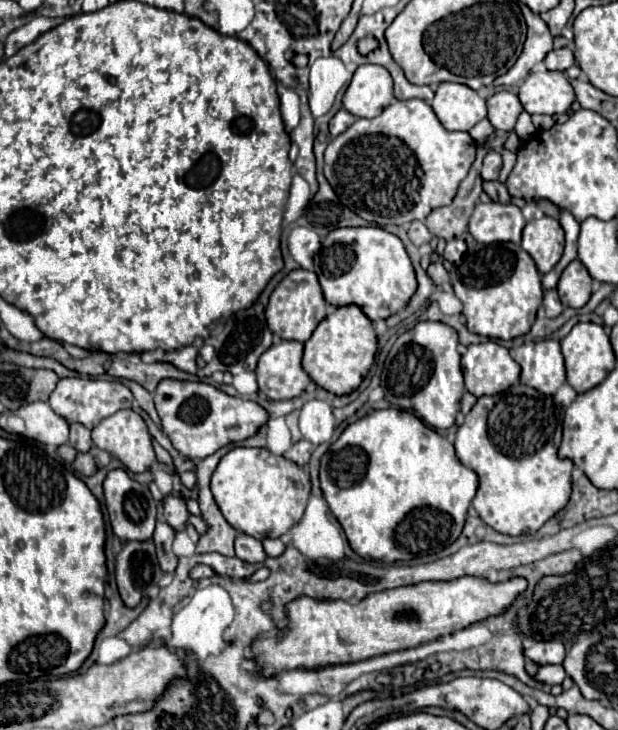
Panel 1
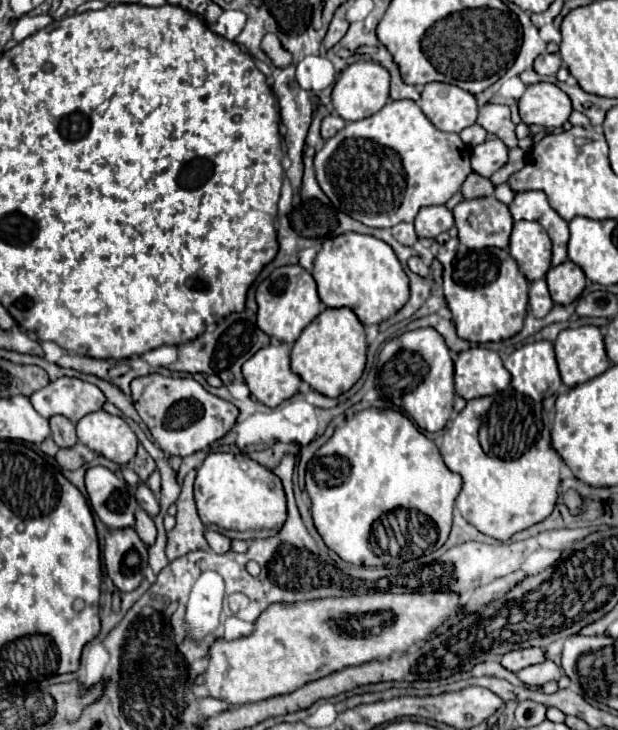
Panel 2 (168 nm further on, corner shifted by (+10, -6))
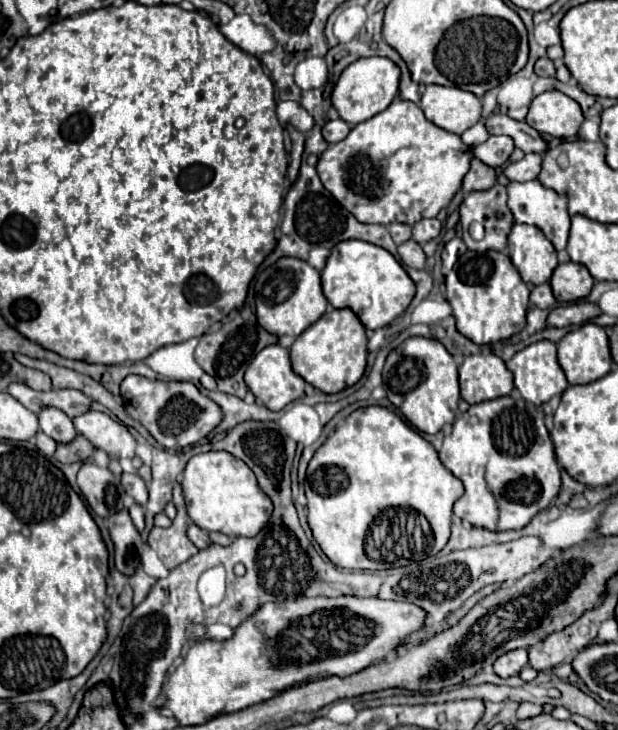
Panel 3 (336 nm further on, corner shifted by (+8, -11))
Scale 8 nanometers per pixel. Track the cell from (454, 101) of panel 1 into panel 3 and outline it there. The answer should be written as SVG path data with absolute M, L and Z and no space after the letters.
M427 85L419 107L431 123L457 135L481 119L481 101L459 87Z

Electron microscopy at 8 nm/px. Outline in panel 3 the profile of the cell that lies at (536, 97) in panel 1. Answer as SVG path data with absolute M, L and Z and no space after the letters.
M545 91L533 97L527 113L527 125L553 137L575 137L581 121L579 103L561 91Z

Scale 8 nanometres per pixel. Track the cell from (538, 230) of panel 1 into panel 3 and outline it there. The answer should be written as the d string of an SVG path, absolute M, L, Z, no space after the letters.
M515 225L509 233L509 257L527 285L541 285L551 279L557 267L557 251L551 241L533 225Z

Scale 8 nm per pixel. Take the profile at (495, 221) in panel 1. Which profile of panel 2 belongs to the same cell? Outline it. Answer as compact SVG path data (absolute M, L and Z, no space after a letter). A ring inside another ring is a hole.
M495 196L475 198L475 200L463 200L453 208L455 214L455 226L459 230L459 240L467 248L479 250L479 248L507 248L509 246L509 234L513 228L513 218L509 214L509 208L499 202ZM469 214L475 214L479 218L479 228L473 230L467 222Z

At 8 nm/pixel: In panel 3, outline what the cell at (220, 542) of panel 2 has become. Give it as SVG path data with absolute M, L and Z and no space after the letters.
M191 523L191 527L189 527L189 531L187 531L187 535L189 535L189 539L199 547L199 549L207 549L209 545L211 545L211 539L209 539L209 535L201 529L201 527L197 527L195 523Z

